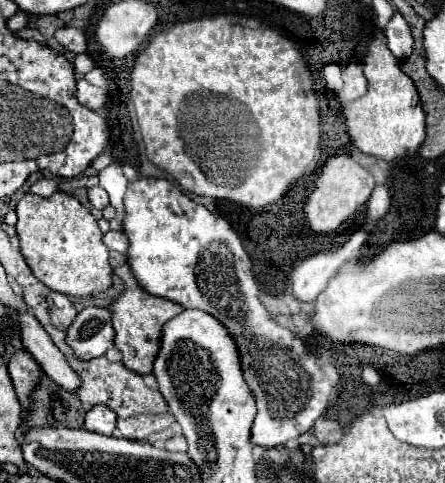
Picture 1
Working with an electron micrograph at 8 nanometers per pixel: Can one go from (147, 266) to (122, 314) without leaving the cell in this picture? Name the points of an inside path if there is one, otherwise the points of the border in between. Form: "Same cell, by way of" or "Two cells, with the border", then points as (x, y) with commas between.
Two cells, with the border (127, 262), (136, 281), (146, 290), (146, 293), (168, 298), (172, 303), (180, 304), (186, 309)

